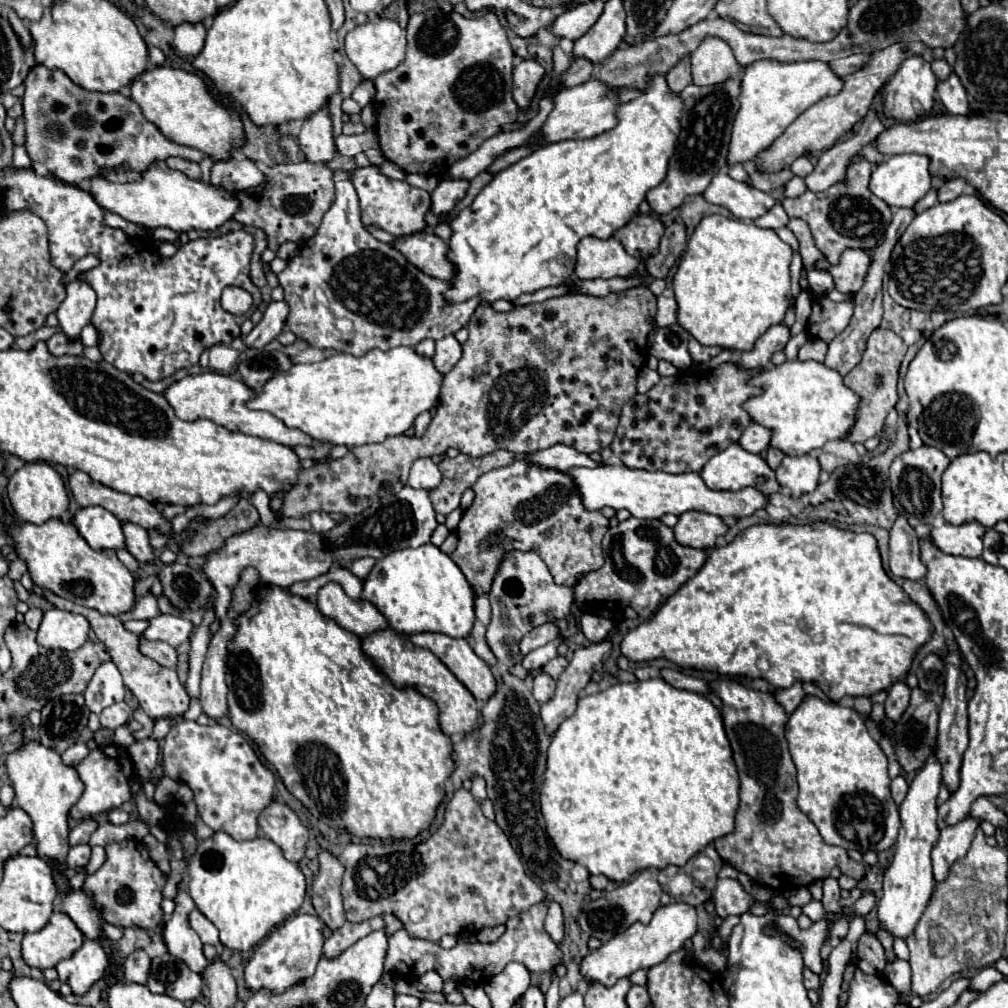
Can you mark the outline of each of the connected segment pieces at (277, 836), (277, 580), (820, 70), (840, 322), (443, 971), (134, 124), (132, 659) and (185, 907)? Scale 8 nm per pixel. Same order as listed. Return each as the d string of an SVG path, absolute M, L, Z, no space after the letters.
M276 796L260 812L258 828L264 836L268 836L272 842L276 842L282 848L286 860L290 862L302 860L306 852L306 844L310 840L310 832L300 822L296 812L288 808L284 802L278 802Z
M404 486L398 494L386 496L380 504L374 504L374 514L356 514L354 518L344 518L338 522L328 536L306 532L306 530L288 530L288 528L266 528L258 524L256 528L232 536L226 540L224 548L212 552L208 562L204 564L204 574L216 588L214 610L216 622L212 624L212 632L218 630L218 622L226 616L226 608L230 606L230 592L232 586L238 582L242 568L254 566L260 572L260 578L266 586L280 586L288 588L300 580L312 580L322 574L328 574L334 562L340 566L350 566L358 558L374 558L380 560L394 550L402 548L418 548L430 542L432 530L438 526L434 520L434 508L430 504L430 494L426 490L414 490Z
M758 60L746 66L742 76L742 92L740 92L740 110L732 128L732 140L730 140L730 152L728 162L748 162L754 160L766 144L774 142L774 136L794 120L794 116L800 116L810 104L816 104L822 96L838 94L842 90L842 78L830 68L828 62L820 60L806 60L806 62L792 62L782 64L776 60Z
M826 296L814 298L806 332L828 344L848 326L852 310L854 302L832 302Z
M548 900L530 906L528 910L520 912L518 916L506 922L506 932L492 944L456 944L452 950L444 950L440 944L430 940L418 940L408 936L406 930L398 930L388 938L388 952L384 960L384 972L394 978L420 978L426 972L436 972L442 976L444 982L456 980L458 984L476 984L484 986L486 980L500 974L506 964L520 962L530 972L550 972L562 962L562 952L554 940L550 940L548 932L544 930L544 918L548 912Z
M36 64L28 72L24 88L26 150L34 162L44 164L54 178L66 184L78 186L94 176L120 184L134 182L142 180L142 174L152 162L170 156L182 156L194 162L206 158L206 154L196 148L164 138L162 132L142 116L140 106L120 92L88 92L74 84L62 70L52 70L42 64Z
M46 592L46 600L52 602L56 608L64 608L68 612L74 612L74 614L82 614L88 622L90 622L90 628L94 630L94 634L98 636L98 640L106 646L110 658L114 660L114 664L118 666L122 678L124 678L124 684L126 688L132 690L132 694L138 698L140 706L144 708L144 712L152 718L152 720L158 720L158 718L166 718L166 716L182 716L186 710L188 710L188 702L190 702L190 696L186 694L184 686L178 682L178 676L176 676L176 670L172 668L162 668L160 664L156 664L154 660L142 656L142 652L138 652L138 636L128 632L122 622L116 618L116 616L110 616L110 614L100 614L98 610L92 610L92 608L84 608L80 604L74 604L70 600L64 600L60 596L54 596L52 592Z
M178 888L174 902L174 914L170 920L164 922L164 942L168 946L168 952L184 960L196 972L204 974L208 958L202 954L202 940L188 924L188 914L194 910L194 900L188 896L186 890Z

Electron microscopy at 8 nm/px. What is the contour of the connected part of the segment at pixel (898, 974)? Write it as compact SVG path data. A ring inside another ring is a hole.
M894 960L884 968L886 978L890 980L890 984L894 984L894 988L902 994L910 994L912 988L912 970L910 970L910 962L906 960Z

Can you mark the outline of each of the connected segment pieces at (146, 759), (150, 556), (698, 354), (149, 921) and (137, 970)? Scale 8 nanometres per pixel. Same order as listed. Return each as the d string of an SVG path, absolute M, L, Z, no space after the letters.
M150 738L138 740L128 748L128 754L130 754L132 764L136 768L136 774L146 782L150 778L152 768L158 764L158 758L160 758L158 742L150 740Z
M122 524L124 536L126 536L126 550L138 560L138 562L152 562L154 560L154 548L150 546L148 532L142 526L136 524Z
M690 338L690 356L694 362L708 362L710 358L718 356L722 352L720 346L704 346L696 338Z
M124 840L106 846L106 862L86 878L84 888L94 894L96 904L102 908L102 916L108 924L120 928L138 926L144 930L156 930L162 926L162 888L166 878L160 868L152 862L148 848L140 840Z
M136 950L124 960L124 976L128 982L136 984L146 984L148 980L148 970L150 970L150 958L144 950Z

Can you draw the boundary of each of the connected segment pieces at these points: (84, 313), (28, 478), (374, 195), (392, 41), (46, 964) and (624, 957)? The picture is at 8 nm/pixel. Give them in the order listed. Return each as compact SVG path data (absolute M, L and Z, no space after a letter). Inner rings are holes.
M74 280L66 286L66 298L60 304L56 316L60 320L62 332L68 336L70 342L74 342L80 336L82 328L90 324L94 304L96 304L96 292L88 284Z
M46 462L24 464L20 470L16 470L8 482L8 498L16 516L32 524L44 524L46 520L58 518L62 512L68 510L68 492L64 478Z
M358 168L352 176L352 184L360 198L360 210L362 210L362 224L364 226L376 226L384 232L396 234L396 236L408 236L416 234L426 228L424 214L430 210L430 194L418 188L412 188L404 180L392 180L378 172L378 168Z
M380 18L378 22L356 26L346 36L346 54L366 80L374 80L378 74L394 70L404 60L404 52L406 52L406 32L398 26L396 20Z
M56 910L46 928L34 934L24 934L22 956L26 964L40 970L54 968L60 960L70 958L82 946L82 942L84 936L70 916Z
M672 902L668 906L660 906L648 924L636 922L622 934L616 934L612 940L602 944L602 948L590 952L586 960L582 960L582 976L588 982L602 982L604 986L614 986L620 978L628 978L636 970L648 970L660 962L664 962L672 952L678 952L688 938L698 932L696 924L696 908L684 902Z

